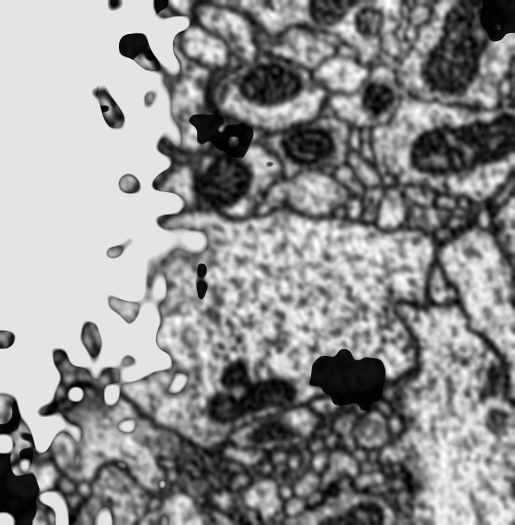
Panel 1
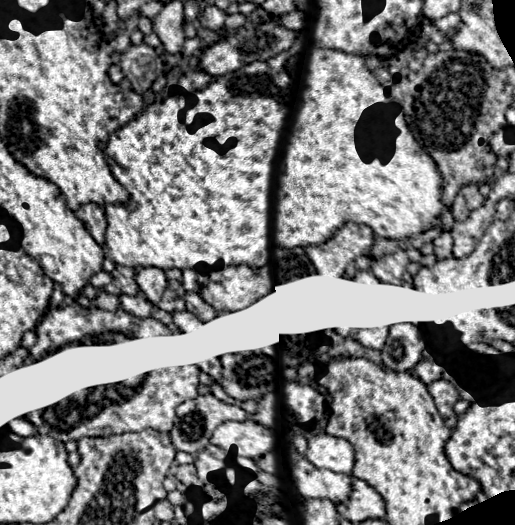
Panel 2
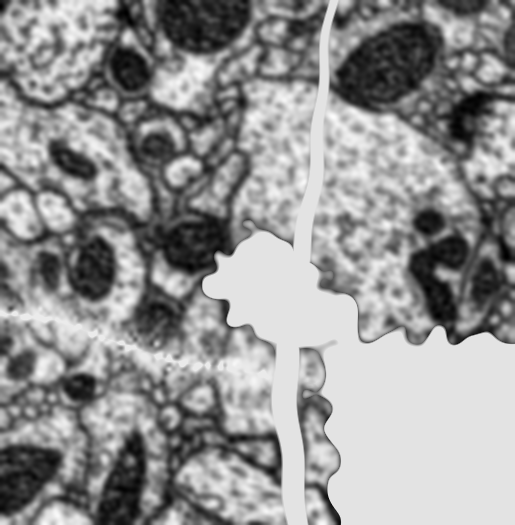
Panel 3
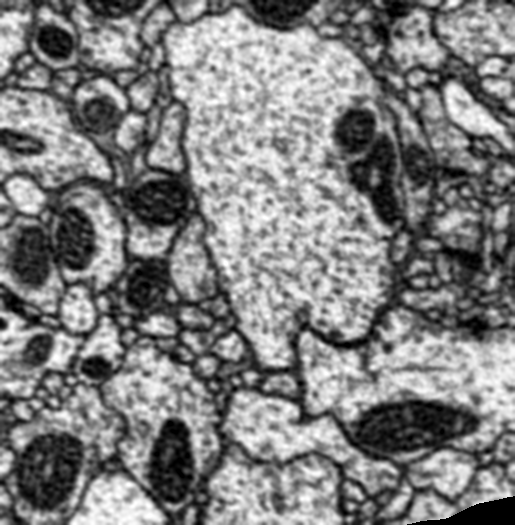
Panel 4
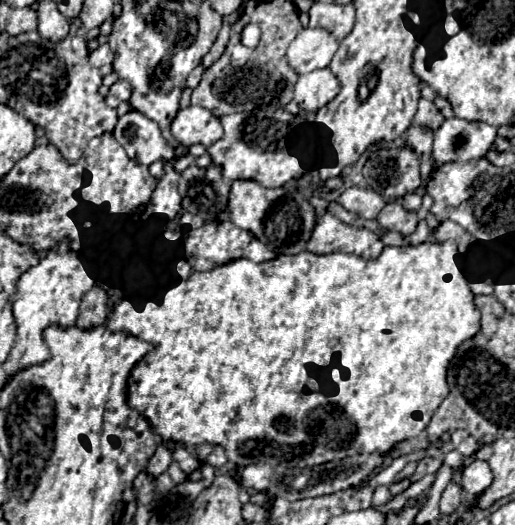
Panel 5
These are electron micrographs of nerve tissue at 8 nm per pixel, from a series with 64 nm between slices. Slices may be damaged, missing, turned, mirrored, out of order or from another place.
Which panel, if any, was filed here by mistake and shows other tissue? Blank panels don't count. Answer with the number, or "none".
none

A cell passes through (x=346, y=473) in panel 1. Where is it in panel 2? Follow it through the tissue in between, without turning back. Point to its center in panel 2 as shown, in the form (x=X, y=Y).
(x=168, y=24)

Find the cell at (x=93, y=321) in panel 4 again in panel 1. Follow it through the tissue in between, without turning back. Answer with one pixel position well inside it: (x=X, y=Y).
(x=340, y=75)

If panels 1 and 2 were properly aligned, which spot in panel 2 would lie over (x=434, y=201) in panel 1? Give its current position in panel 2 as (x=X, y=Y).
(x=111, y=300)

